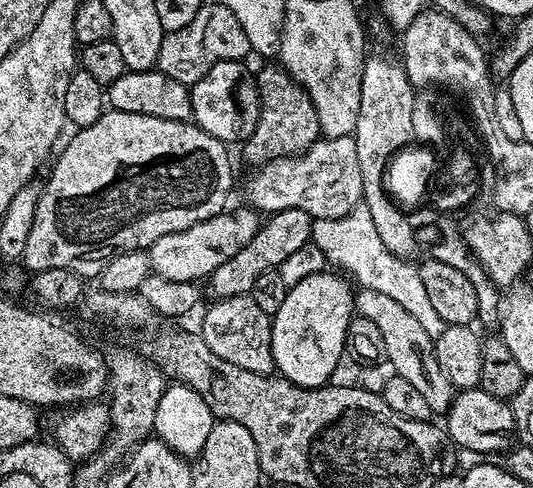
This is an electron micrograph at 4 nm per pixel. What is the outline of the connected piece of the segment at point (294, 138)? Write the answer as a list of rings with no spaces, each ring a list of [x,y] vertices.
[[[282,64],[263,66],[254,71],[255,83],[259,89],[259,119],[253,136],[242,143],[241,150],[251,164],[271,162],[275,158],[294,158],[304,154],[315,142],[320,141],[317,108],[306,92],[289,76]]]

